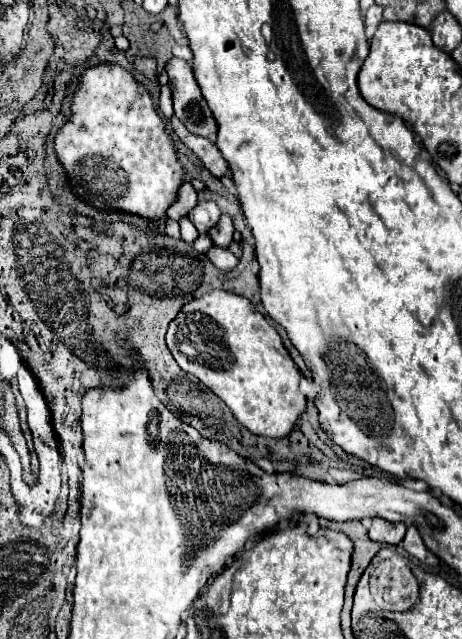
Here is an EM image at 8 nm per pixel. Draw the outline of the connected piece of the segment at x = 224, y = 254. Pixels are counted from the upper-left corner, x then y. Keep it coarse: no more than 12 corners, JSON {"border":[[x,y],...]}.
{"border":[[228,248],[208,250],[212,264],[220,270],[234,268],[236,258]]}

